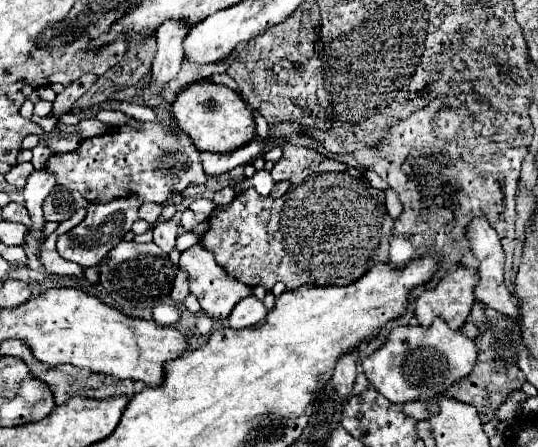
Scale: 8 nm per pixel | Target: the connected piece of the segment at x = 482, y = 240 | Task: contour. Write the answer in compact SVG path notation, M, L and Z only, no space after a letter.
M475 216L467 230L465 230L465 236L471 244L471 250L475 252L477 260L479 260L479 284L475 286L475 296L477 300L481 300L483 304L487 304L489 308L509 316L509 318L519 318L519 308L517 304L511 302L511 294L509 290L505 288L503 284L503 262L505 262L505 254L503 254L503 248L501 248L501 242L497 238L497 232L491 228L491 224L487 222L487 218L483 216Z

